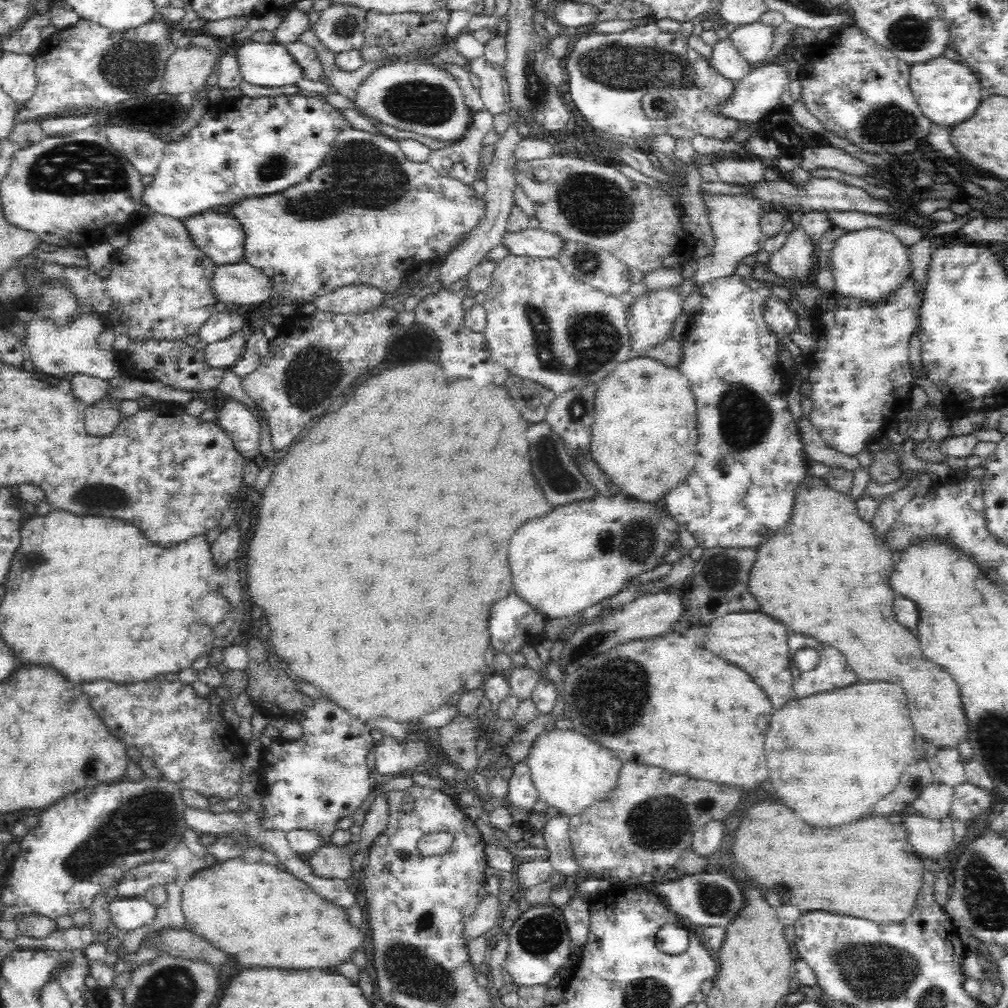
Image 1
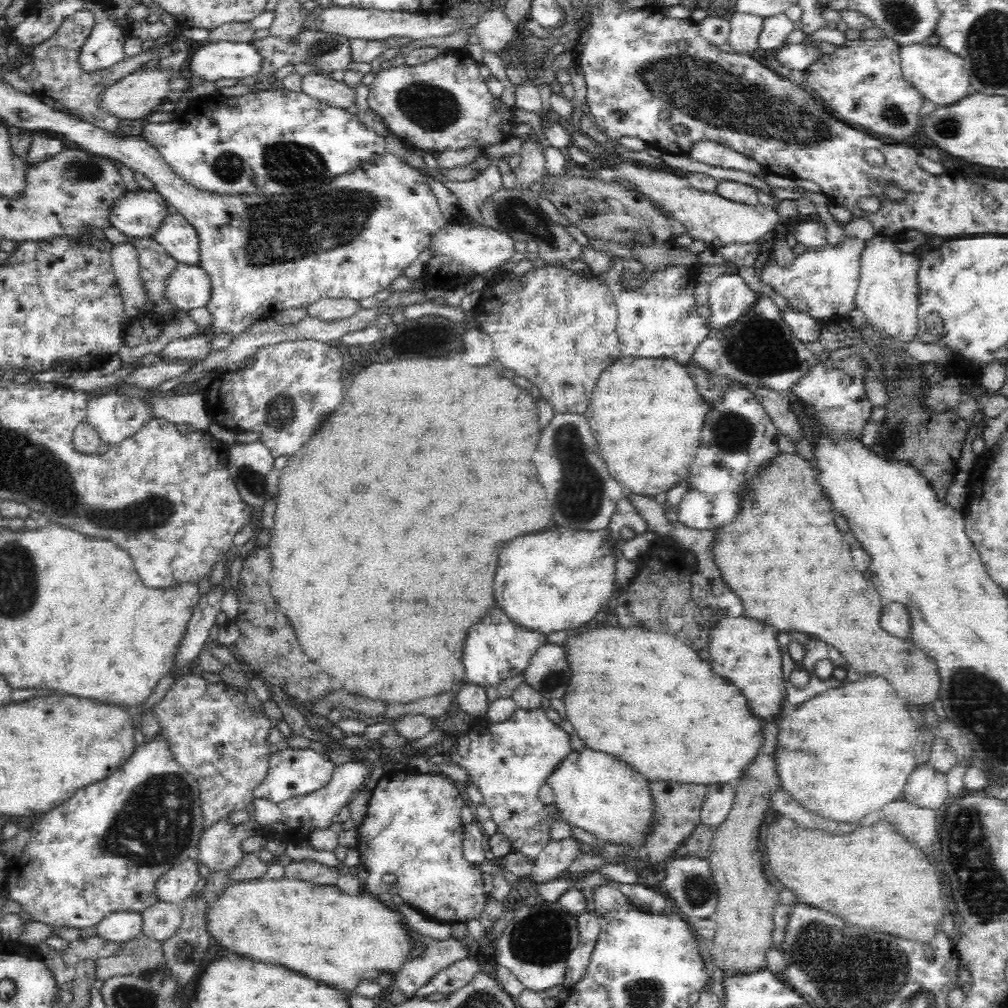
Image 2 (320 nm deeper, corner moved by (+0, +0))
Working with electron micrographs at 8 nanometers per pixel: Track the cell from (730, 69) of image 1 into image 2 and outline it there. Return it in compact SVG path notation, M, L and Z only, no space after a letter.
M735 12L730 19L730 35L727 43L736 54L751 53L758 48L758 37L763 19L752 14Z

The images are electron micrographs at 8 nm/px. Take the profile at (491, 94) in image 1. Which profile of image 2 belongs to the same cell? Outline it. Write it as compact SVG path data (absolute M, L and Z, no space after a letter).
M498 8L484 14L484 18L476 25L475 34L484 54L500 54L519 30Z

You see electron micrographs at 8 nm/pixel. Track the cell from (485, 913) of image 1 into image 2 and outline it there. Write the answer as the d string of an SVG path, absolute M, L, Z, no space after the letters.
M452 937L434 940L420 956L401 966L395 973L392 989L400 990L406 998L411 998L416 989L422 988L437 972L468 956L470 948L466 940Z

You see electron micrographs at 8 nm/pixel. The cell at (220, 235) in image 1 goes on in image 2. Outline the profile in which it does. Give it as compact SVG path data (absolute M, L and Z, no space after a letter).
M169 213L153 237L179 264L200 265L198 231L180 213Z

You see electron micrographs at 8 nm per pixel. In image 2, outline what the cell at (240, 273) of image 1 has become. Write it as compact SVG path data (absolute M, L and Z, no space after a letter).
M179 264L167 282L167 299L187 312L208 306L213 286L204 268L199 265Z

